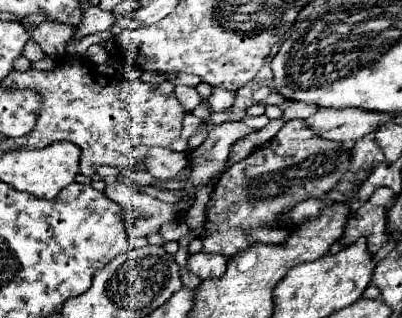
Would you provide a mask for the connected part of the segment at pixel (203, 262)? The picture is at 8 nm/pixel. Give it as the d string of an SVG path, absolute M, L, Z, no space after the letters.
M195 253L189 257L189 271L195 273L201 281L205 279L219 279L223 277L227 269L227 257L223 255L205 255L205 253Z

